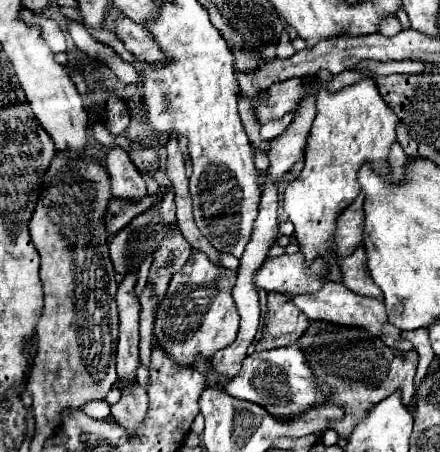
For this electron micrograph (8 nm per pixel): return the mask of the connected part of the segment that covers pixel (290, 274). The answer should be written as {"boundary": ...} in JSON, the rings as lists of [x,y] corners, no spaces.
{"boundary":[[[284,253],[276,259],[266,259],[266,263],[262,263],[262,267],[258,269],[254,283],[266,293],[310,295],[324,285],[324,279],[320,279],[316,273],[318,269],[312,269],[312,273],[304,269],[302,253]]]}

